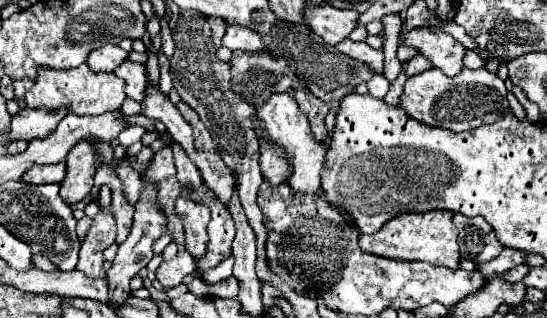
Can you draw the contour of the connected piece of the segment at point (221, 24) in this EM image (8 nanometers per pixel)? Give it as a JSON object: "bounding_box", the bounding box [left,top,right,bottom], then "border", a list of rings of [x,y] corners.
{"bounding_box":[209,16,227,48],"border":[[[215,16],[215,18],[209,18],[209,24],[211,24],[211,30],[213,30],[213,44],[217,48],[221,48],[221,40],[225,36],[225,30],[227,30],[227,24],[223,18]]]}

